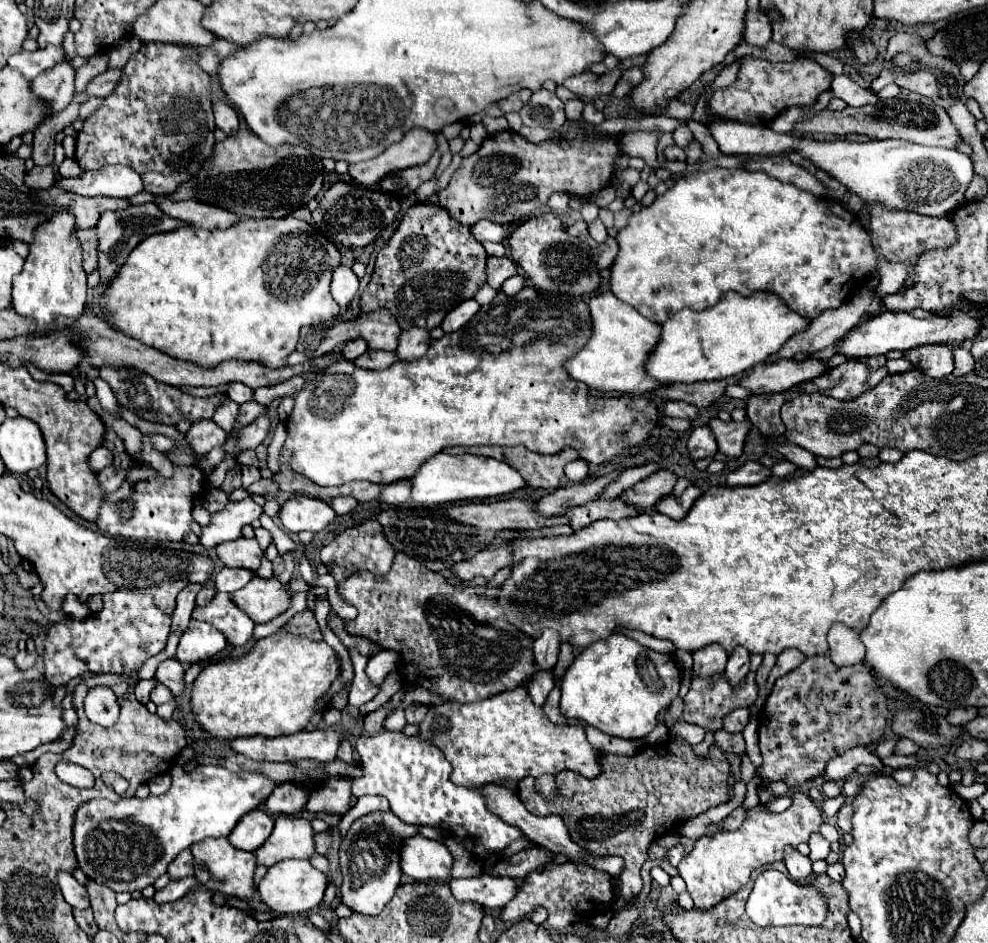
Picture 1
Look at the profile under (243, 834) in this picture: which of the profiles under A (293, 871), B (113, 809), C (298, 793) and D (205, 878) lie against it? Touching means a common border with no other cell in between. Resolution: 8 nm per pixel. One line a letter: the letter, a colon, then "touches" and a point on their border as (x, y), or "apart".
A: apart
B: touches (242, 817)
C: touches (267, 812)
D: touches (238, 848)

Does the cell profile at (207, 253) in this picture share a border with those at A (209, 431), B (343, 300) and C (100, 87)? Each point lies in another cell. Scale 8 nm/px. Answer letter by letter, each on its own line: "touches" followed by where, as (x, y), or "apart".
A: apart
B: touches (330, 289)
C: apart

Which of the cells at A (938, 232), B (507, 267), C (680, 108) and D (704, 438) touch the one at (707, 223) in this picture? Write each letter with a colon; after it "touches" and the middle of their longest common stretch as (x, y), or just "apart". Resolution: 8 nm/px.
A: touches (872, 244)
B: apart
C: apart
D: apart

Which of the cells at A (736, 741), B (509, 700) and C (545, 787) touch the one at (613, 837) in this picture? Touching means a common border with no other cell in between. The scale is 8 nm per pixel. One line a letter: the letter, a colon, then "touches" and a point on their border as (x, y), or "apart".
A: touches (719, 748)
B: touches (582, 774)
C: touches (543, 795)

